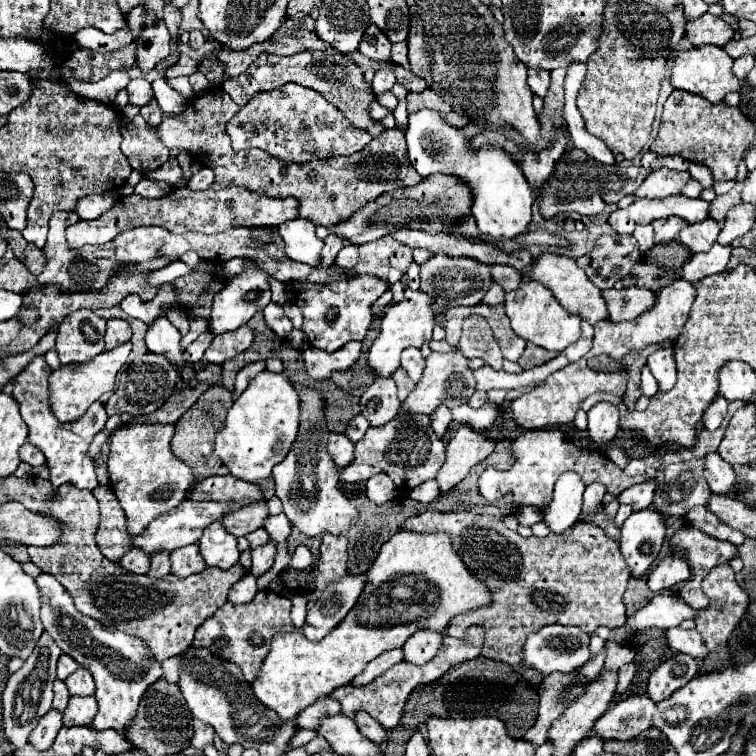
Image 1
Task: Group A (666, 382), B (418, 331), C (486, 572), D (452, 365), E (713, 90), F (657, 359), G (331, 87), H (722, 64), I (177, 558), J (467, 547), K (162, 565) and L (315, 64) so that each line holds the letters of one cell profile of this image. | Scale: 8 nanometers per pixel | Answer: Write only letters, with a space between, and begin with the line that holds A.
A F
B
C J
D
E H
G L
I
K

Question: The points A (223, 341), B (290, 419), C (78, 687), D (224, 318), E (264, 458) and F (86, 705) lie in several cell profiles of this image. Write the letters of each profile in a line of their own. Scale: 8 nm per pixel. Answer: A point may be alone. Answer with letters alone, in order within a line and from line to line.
A
B E
C
D
F

